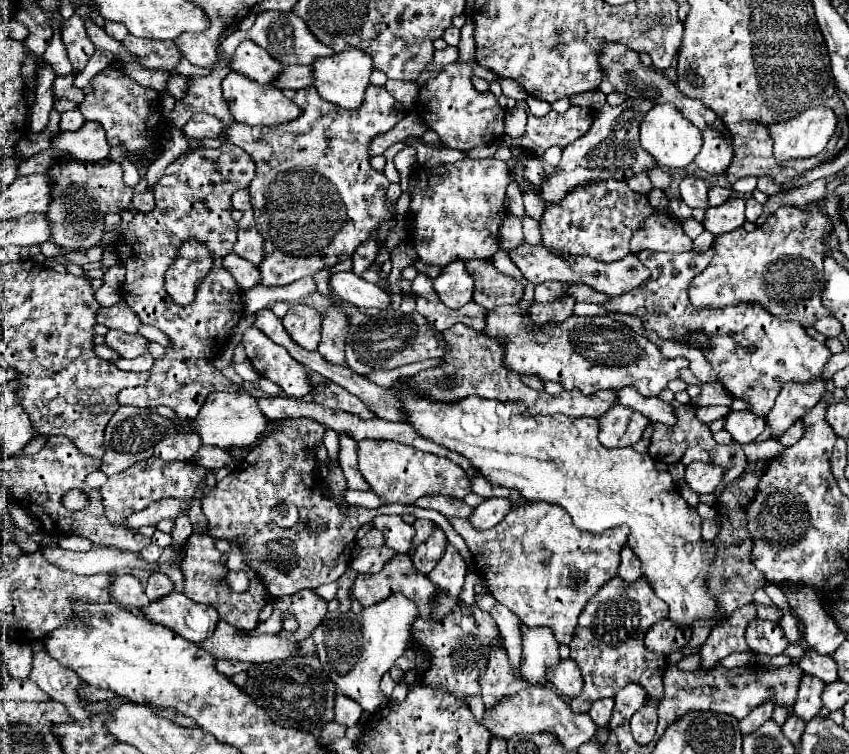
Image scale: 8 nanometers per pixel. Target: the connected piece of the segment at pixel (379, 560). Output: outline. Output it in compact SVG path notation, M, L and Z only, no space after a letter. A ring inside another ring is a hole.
M388 547L358 549L358 553L350 561L350 569L358 571L358 573L378 573L392 555L394 555L394 551Z

